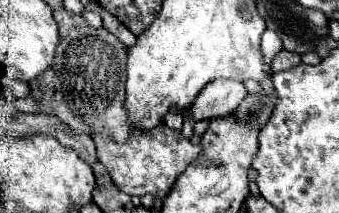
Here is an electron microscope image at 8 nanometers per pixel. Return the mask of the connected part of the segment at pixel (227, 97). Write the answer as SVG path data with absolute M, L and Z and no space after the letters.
M214 80L210 82L194 100L190 106L190 112L194 120L212 120L220 116L228 116L230 112L236 110L236 106L242 102L246 96L244 84L236 80Z

